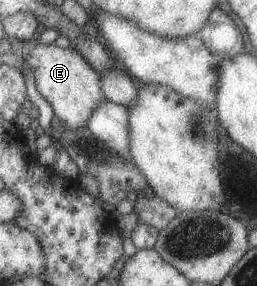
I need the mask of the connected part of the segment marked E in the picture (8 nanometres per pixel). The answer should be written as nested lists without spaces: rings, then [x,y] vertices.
[[[54,43],[28,44],[28,47],[20,53],[33,72],[36,90],[51,106],[61,128],[68,128],[68,130],[87,128],[86,123],[92,116],[94,108],[106,98],[100,88],[99,74],[84,60],[84,57],[69,46],[60,48]]]

